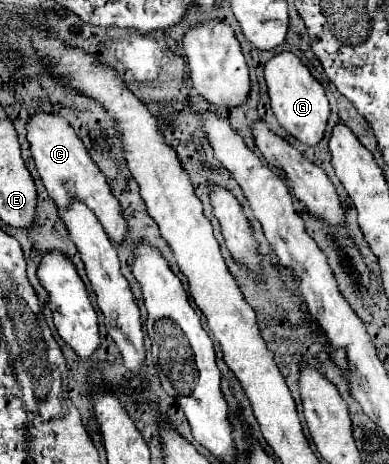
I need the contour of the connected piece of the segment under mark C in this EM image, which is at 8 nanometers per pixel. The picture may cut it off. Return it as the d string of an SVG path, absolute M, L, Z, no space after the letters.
M37 111L27 125L27 131L29 131L27 139L31 143L31 155L35 159L35 167L53 203L59 209L67 209L71 201L85 201L85 205L99 217L107 237L115 245L123 243L123 237L129 233L129 227L127 219L123 217L121 203L113 195L105 173L101 173L97 163L91 159L91 155L87 153L83 141L77 137L73 127L63 117Z

